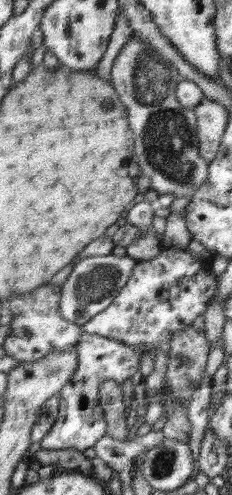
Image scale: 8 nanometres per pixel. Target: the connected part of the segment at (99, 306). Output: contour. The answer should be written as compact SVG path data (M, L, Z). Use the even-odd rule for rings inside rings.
M111 253L107 256L90 256L76 262L60 290L59 310L63 318L81 326L105 310L119 294L119 291L128 284L136 261L127 254L114 255Z

